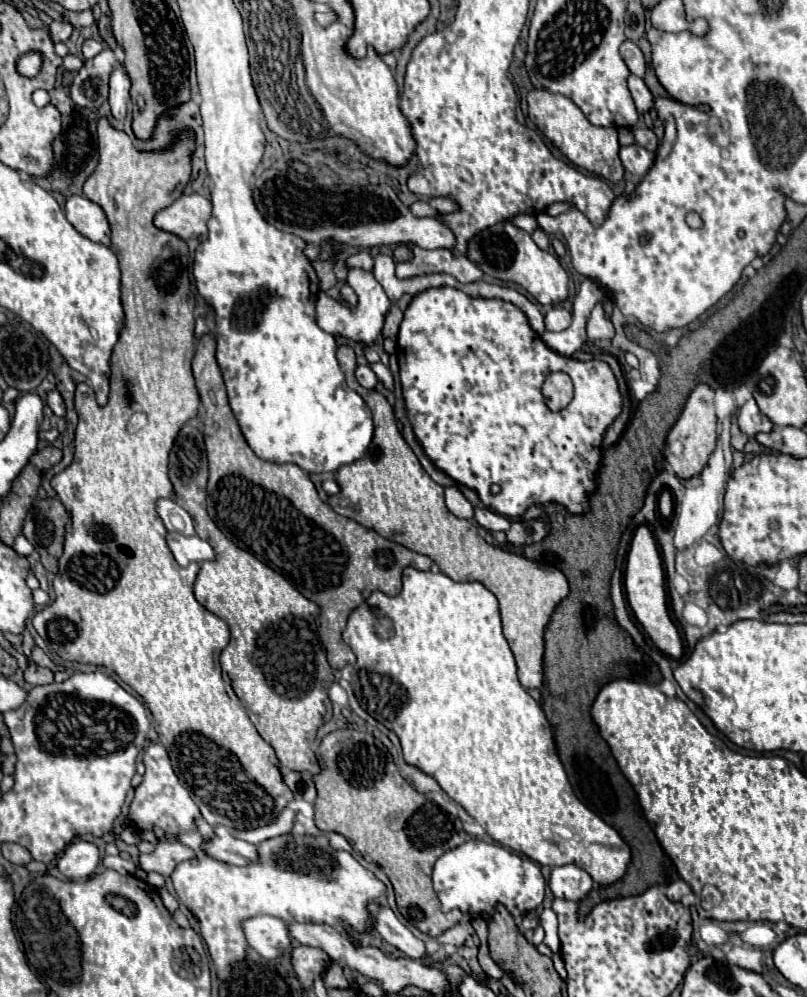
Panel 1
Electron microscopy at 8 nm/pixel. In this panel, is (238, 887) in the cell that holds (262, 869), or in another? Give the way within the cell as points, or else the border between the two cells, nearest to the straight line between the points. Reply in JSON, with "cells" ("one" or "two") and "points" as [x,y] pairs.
{"cells":"one","points":[[240,889]]}

